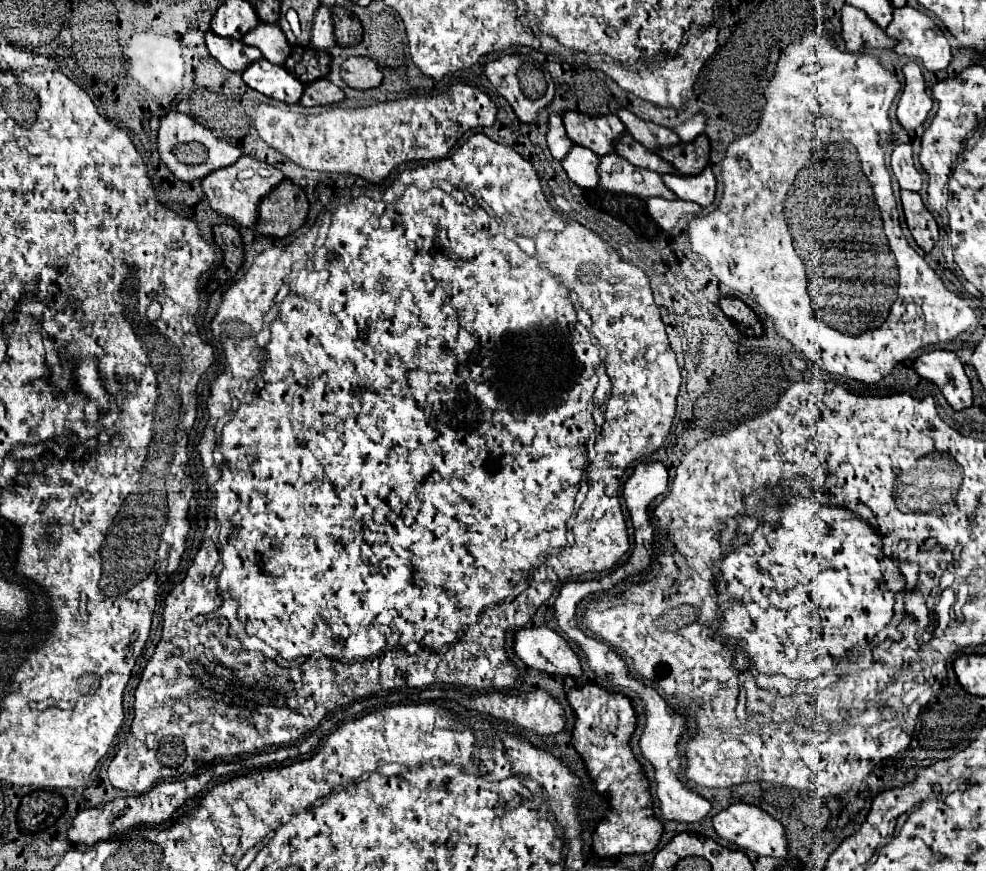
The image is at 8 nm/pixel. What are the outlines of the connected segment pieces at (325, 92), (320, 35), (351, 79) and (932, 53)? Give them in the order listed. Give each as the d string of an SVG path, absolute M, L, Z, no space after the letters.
M322 79L322 81L312 81L310 85L304 87L300 105L304 105L304 107L330 105L330 103L338 103L342 99L344 99L342 89L336 87L334 83L330 83L328 79Z
M320 5L320 9L314 15L310 45L314 45L316 49L328 49L334 43L336 41L334 41L334 29L332 29L332 19L330 19L330 9L326 5Z
M348 57L340 67L340 75L354 89L378 87L382 81L382 73L370 57Z
M906 5L894 9L894 19L888 25L886 33L898 41L894 47L898 55L908 55L920 61L926 69L940 71L948 67L952 53L950 53L950 43L940 31L936 39L932 41L924 39L924 31L934 27L936 27L934 21L926 13Z

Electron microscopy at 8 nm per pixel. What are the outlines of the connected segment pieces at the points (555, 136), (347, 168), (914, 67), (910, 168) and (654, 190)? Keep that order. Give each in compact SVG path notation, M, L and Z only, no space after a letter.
M550 113L548 117L548 133L546 133L546 141L548 141L548 149L552 153L554 159L562 159L570 147L572 147L572 141L568 139L566 131L564 131L564 125L562 125L562 117L558 113Z
M454 83L446 93L440 93L436 97L428 95L410 95L406 99L394 99L394 101L382 101L368 107L326 107L324 113L316 115L302 115L284 111L274 105L258 105L254 113L254 129L258 135L284 153L288 159L292 159L296 165L304 169L316 169L316 171L330 171L330 173L352 173L362 179L368 179L372 183L378 183L390 175L390 171L412 159L442 159L448 155L448 151L454 147L454 143L472 127L488 127L496 121L496 105L492 99L482 93L476 87Z
M910 61L904 65L904 75L906 75L906 85L904 85L904 93L900 97L898 103L898 121L902 123L904 129L916 129L920 127L930 109L932 109L932 99L926 91L926 81L922 75L922 69L916 61Z
M898 145L892 153L892 171L900 183L902 189L920 191L922 187L922 173L916 169L912 159L912 147L910 145Z
M612 153L610 157L600 157L598 175L600 175L600 187L608 191L642 195L642 197L660 195L666 199L674 199L674 193L666 189L658 173L650 173L648 169L638 169L616 153Z

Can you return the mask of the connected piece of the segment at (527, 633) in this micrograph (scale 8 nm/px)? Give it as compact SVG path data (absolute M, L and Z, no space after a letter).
M548 627L516 631L514 653L524 665L550 675L568 675L574 679L582 675L578 655L568 647L566 639Z

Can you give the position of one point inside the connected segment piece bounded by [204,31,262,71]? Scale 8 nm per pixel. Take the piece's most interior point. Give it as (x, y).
(235, 55)

